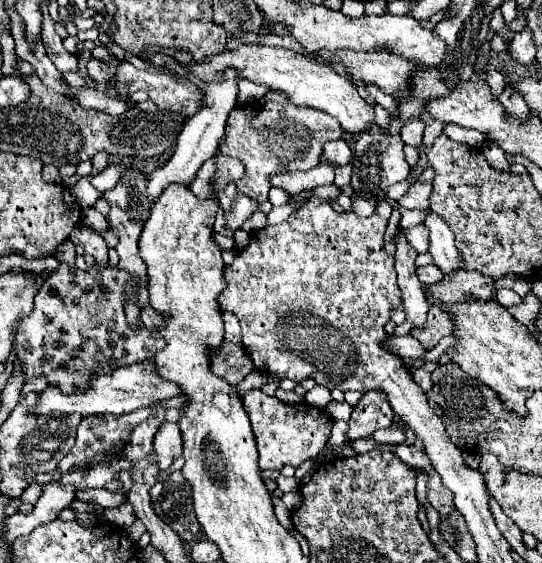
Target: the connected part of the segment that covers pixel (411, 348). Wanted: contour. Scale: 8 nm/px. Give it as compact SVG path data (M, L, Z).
M411 334L407 336L389 336L389 342L385 342L385 348L401 358L409 356L409 358L423 358L425 356L425 348L421 350L421 344L413 340Z

